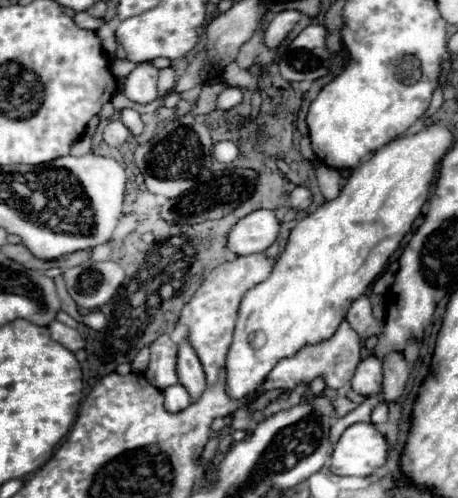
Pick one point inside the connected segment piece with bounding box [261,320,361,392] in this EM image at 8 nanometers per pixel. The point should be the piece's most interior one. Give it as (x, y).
(335, 360)

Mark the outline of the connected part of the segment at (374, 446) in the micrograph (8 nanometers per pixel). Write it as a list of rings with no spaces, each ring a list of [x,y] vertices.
[[[353,424],[349,426],[339,442],[335,444],[331,456],[331,472],[337,476],[369,476],[377,466],[385,464],[387,458],[387,442],[381,432],[373,424]]]

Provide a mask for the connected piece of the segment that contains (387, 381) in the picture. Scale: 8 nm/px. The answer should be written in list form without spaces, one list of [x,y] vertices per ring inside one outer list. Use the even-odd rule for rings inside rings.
[[[389,352],[383,358],[383,392],[385,392],[385,400],[393,402],[401,396],[407,376],[409,376],[409,368],[407,368],[407,360],[403,356],[403,352]]]

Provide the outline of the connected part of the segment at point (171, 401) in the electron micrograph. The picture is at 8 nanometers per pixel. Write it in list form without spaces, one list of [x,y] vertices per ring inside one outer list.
[[[173,384],[173,386],[165,388],[163,394],[165,394],[165,408],[169,412],[181,412],[183,408],[187,408],[191,404],[191,396],[181,384]]]

